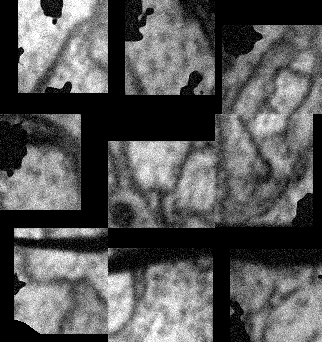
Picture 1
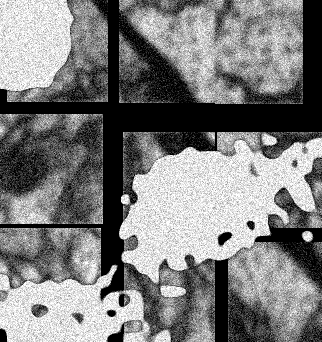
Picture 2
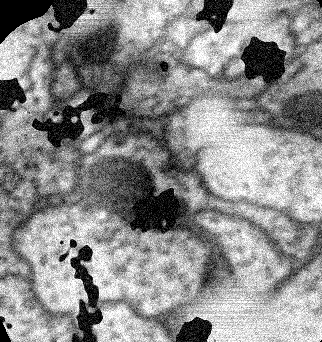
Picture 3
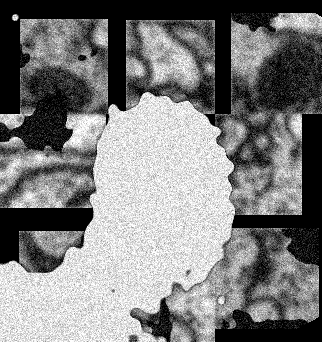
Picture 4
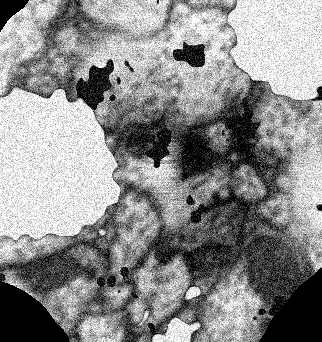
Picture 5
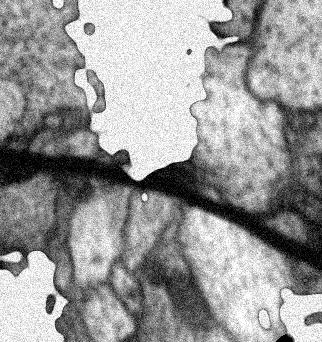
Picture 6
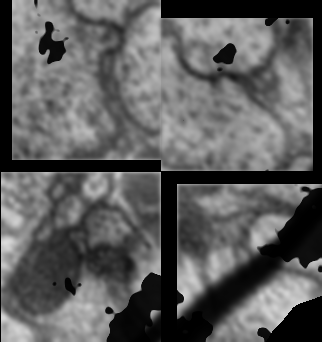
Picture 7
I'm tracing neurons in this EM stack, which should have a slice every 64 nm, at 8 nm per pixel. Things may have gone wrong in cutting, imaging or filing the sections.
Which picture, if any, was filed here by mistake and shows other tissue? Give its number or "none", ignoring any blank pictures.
none

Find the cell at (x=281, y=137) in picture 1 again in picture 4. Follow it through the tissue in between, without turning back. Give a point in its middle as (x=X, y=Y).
(x=203, y=49)

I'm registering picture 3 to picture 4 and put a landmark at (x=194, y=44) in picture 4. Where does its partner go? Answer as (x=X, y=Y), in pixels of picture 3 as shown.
(x=192, y=28)

